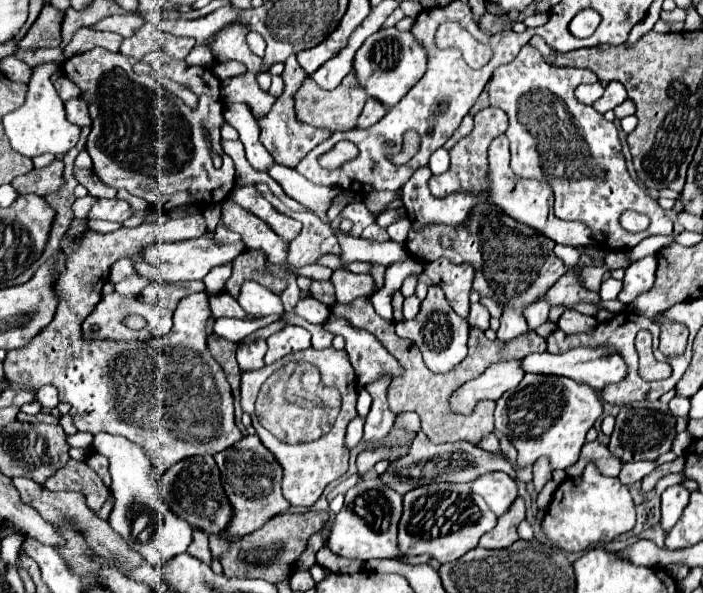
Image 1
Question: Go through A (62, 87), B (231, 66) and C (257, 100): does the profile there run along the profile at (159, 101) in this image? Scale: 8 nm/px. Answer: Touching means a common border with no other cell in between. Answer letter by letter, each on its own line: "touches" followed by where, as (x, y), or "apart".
A: touches (73, 83)
B: touches (216, 74)
C: touches (220, 93)

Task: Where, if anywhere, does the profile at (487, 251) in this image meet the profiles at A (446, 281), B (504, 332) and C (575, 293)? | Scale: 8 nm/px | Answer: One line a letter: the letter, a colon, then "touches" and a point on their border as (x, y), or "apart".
A: touches (457, 262)
B: touches (514, 307)
C: touches (555, 281)

